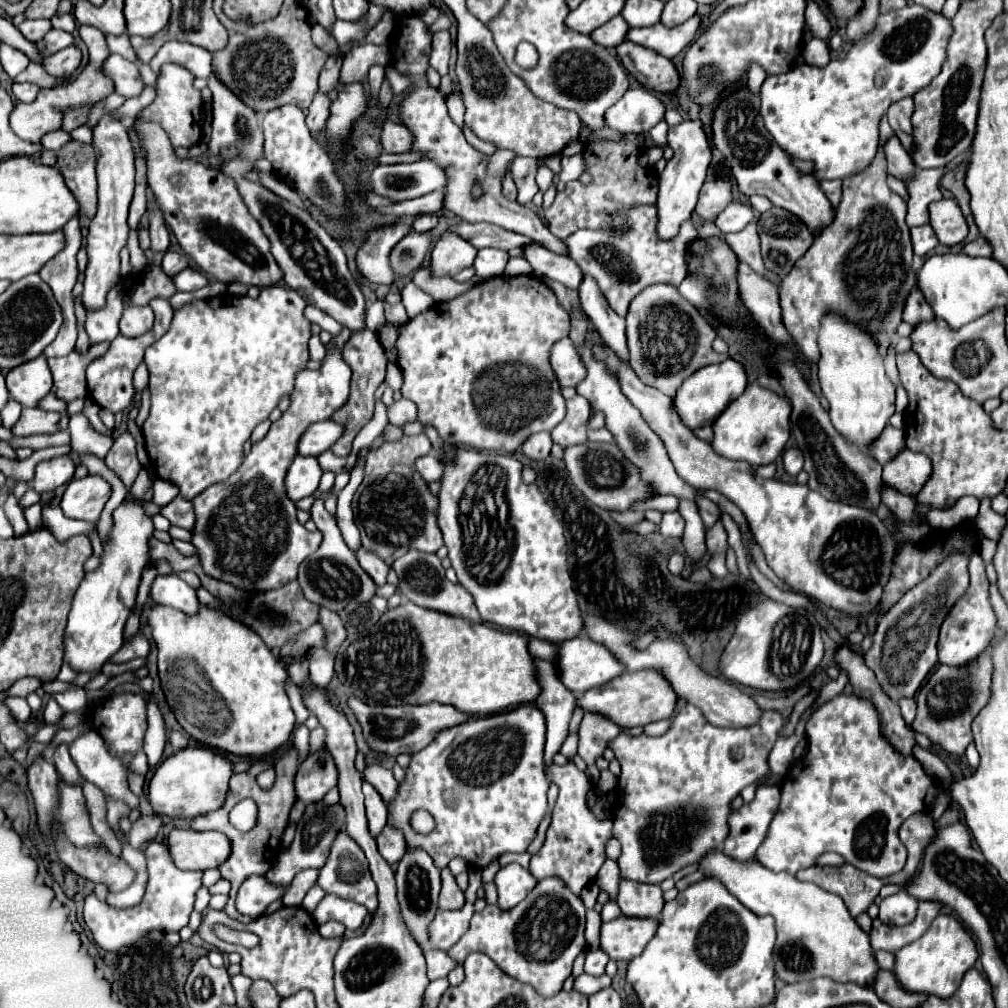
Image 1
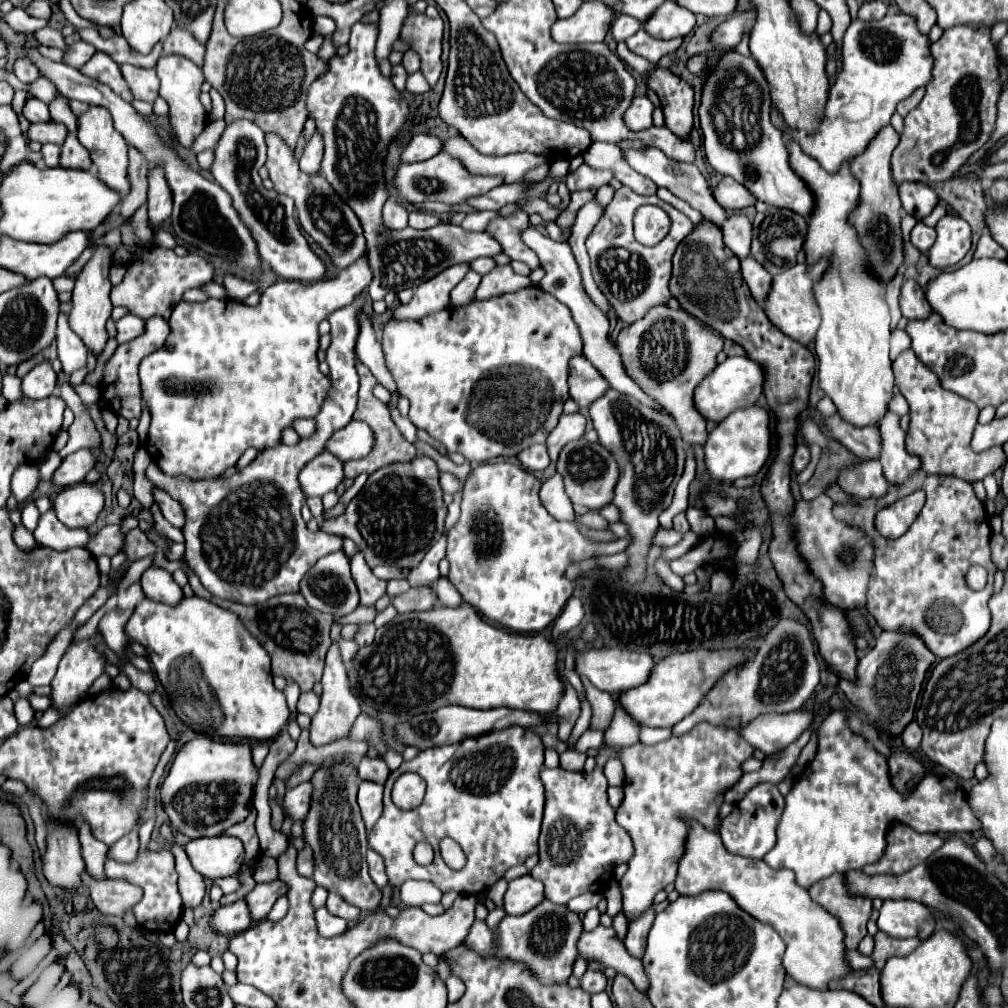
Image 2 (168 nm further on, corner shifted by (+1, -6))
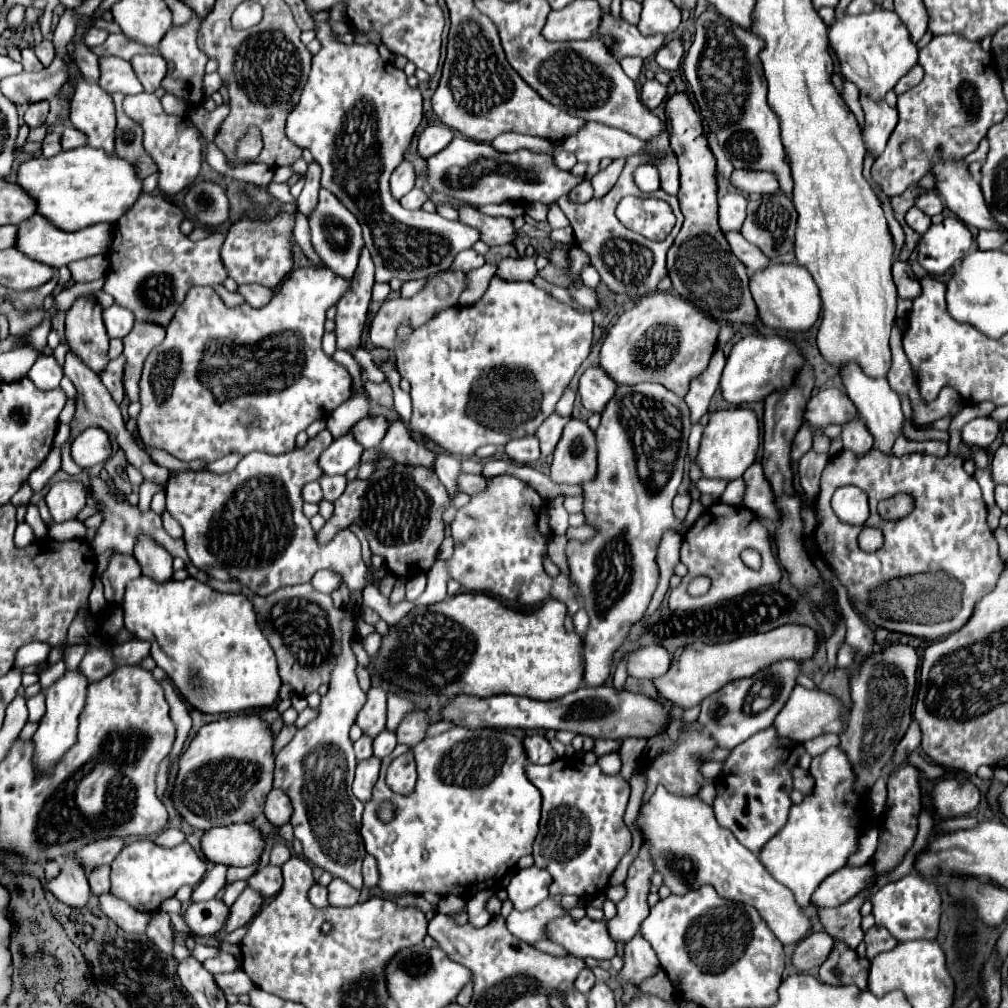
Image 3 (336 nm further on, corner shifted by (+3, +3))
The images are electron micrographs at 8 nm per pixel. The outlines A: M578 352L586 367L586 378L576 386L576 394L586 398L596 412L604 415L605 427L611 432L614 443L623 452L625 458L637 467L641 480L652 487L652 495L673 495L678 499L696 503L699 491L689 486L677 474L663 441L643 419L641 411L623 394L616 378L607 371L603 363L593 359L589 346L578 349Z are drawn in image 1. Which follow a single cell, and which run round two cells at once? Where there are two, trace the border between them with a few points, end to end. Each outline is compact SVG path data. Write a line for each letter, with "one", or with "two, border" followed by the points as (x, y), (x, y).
A: one

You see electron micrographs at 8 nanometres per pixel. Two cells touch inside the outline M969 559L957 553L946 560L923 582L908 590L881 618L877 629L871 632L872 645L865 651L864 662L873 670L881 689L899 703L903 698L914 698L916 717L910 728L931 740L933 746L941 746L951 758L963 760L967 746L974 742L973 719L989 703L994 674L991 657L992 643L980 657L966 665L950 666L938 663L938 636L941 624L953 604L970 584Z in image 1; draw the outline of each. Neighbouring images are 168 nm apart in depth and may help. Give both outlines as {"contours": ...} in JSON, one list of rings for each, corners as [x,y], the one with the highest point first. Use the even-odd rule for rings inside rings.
{"contours":[[[[964,553],[946,557],[928,578],[908,590],[881,618],[879,624],[874,626],[877,630],[871,632],[873,646],[865,651],[864,662],[873,670],[881,689],[892,702],[899,703],[903,698],[914,698],[936,667],[941,624],[970,584],[968,563],[969,559]]],[[[989,643],[980,657],[966,665],[956,667],[937,663],[914,696],[916,717],[910,728],[929,738],[935,748],[941,746],[945,752],[953,754],[951,758],[963,760],[965,748],[974,742],[973,719],[991,698],[994,674],[991,647],[992,643]]]]}

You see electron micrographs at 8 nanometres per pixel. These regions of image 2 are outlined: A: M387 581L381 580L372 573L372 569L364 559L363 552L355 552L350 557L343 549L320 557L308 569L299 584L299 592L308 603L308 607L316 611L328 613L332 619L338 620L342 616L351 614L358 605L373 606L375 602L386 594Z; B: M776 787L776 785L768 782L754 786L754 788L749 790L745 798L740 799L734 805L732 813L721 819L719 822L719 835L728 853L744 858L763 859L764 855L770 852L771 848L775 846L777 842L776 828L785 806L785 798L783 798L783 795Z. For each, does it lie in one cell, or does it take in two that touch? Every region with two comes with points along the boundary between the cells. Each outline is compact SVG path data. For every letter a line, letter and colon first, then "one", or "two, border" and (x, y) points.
A: two, border (349, 557), (351, 577), (357, 586), (361, 604)
B: one

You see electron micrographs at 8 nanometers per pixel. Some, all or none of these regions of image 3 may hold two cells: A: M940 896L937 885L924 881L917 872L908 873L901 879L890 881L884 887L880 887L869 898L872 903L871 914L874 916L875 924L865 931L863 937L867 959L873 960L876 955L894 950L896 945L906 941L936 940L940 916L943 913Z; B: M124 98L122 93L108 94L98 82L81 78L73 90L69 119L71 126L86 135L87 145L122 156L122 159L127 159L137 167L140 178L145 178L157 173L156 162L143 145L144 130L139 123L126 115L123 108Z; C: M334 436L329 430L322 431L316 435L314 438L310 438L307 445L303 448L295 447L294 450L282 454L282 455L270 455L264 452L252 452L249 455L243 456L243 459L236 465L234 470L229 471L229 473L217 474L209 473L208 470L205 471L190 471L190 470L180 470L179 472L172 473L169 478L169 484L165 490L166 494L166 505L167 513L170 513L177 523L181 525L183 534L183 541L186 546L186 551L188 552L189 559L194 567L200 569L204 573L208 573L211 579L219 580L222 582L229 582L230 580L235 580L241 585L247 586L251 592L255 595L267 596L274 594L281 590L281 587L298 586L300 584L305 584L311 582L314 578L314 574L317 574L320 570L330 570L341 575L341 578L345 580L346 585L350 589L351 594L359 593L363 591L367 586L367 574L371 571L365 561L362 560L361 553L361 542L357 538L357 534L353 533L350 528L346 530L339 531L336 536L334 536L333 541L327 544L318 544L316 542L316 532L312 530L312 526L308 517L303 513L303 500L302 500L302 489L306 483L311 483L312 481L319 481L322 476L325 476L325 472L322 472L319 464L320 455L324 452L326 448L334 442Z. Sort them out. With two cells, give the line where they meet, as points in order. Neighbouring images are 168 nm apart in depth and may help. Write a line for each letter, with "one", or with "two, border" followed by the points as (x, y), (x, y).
A: two, border (875, 924), (883, 926), (898, 943)
B: two, border (111, 94), (116, 119), (113, 143), (113, 150), (115, 152)
C: one

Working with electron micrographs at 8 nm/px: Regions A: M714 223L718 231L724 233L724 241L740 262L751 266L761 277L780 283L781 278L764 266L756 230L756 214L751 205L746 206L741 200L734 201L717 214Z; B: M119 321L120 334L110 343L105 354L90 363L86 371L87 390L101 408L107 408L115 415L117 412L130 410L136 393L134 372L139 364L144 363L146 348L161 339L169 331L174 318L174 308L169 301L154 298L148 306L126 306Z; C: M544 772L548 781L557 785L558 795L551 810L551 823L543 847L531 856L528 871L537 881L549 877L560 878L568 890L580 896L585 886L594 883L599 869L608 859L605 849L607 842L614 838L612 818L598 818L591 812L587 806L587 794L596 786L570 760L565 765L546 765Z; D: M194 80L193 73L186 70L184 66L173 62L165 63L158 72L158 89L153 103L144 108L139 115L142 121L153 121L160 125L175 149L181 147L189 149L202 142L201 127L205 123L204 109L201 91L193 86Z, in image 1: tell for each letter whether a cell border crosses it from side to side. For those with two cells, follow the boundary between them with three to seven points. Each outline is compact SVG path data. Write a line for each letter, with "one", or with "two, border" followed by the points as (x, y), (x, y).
A: two, border (755, 220), (752, 220), (738, 231), (724, 234)
B: two, border (148, 305), (153, 312), (151, 327), (139, 336), (127, 337), (120, 334)
C: one
D: one

